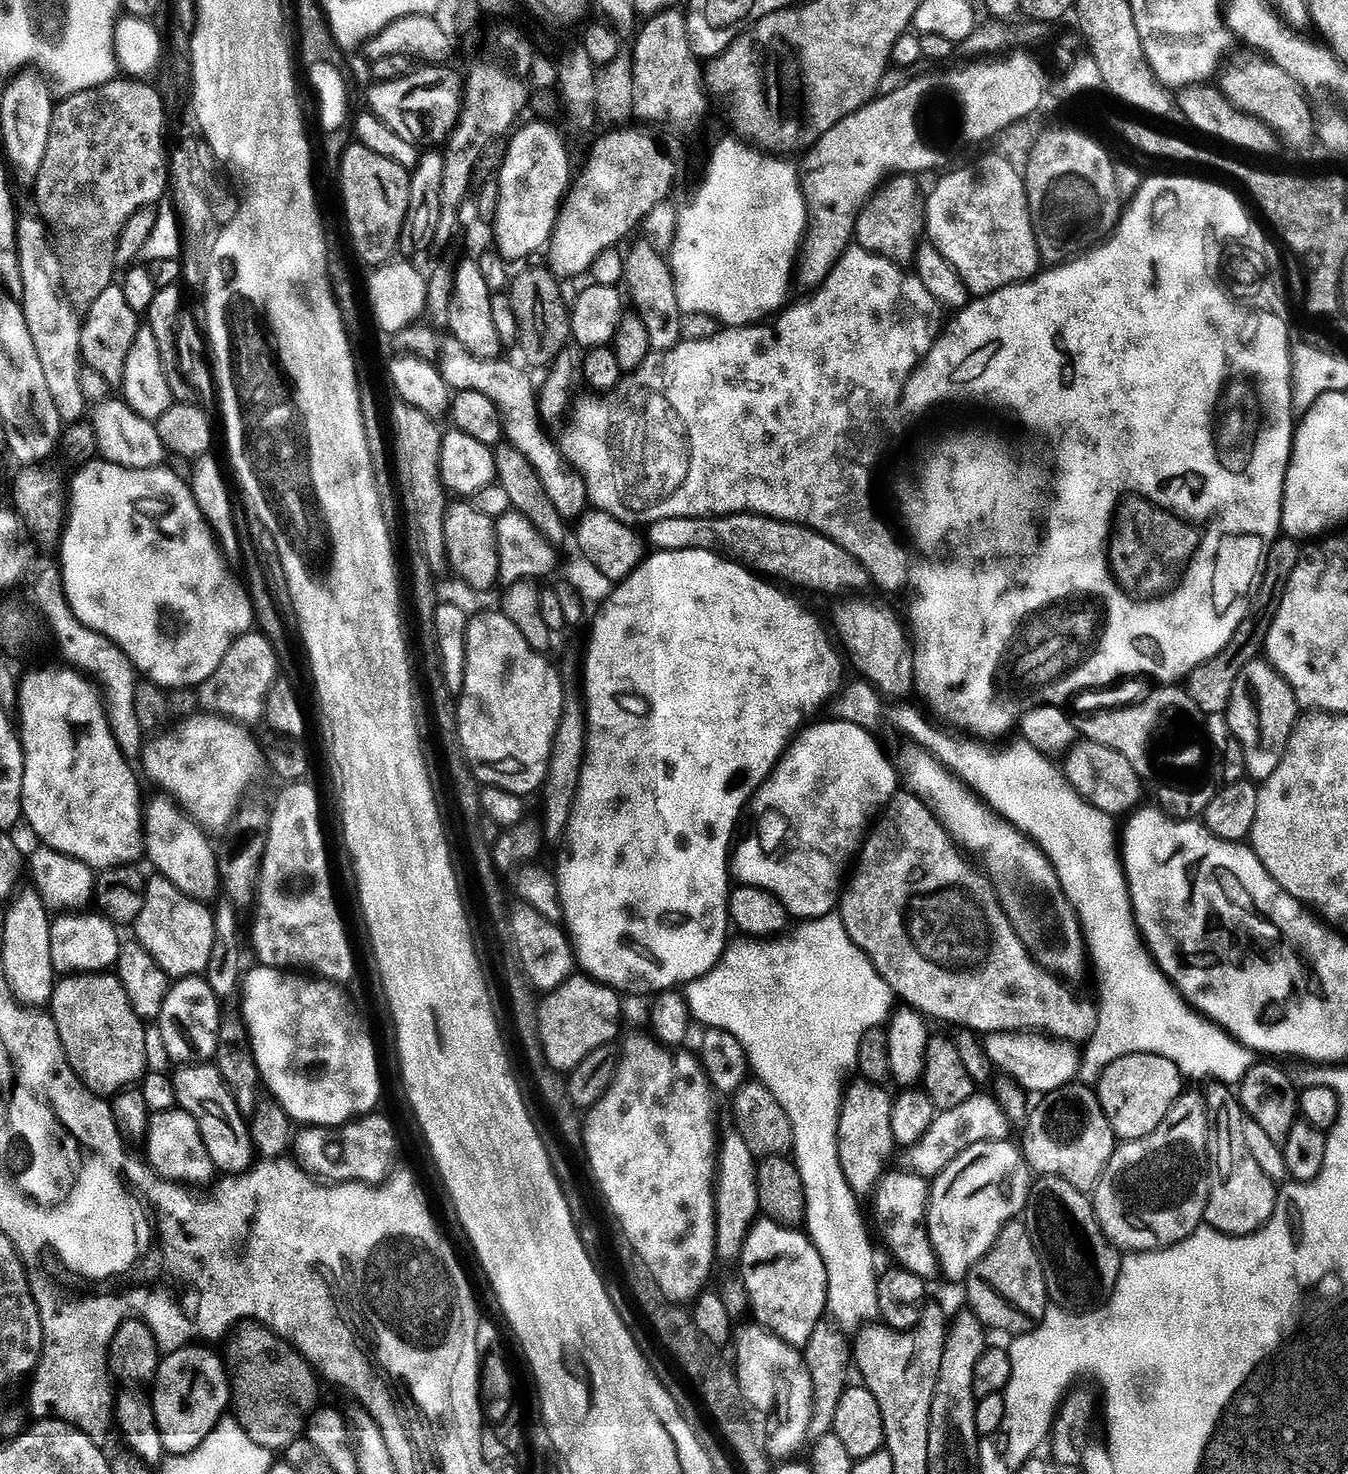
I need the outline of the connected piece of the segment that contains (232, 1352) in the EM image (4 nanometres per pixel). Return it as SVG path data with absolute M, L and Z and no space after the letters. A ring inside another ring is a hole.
M244 1322L231 1333L227 1341L226 1367L228 1378L232 1386L231 1407L234 1409L234 1419L258 1442L258 1446L269 1448L273 1454L287 1450L296 1440L305 1435L309 1417L313 1412L308 1404L312 1404L312 1391L318 1388L313 1369L307 1360L283 1335L277 1335L270 1327L259 1322Z

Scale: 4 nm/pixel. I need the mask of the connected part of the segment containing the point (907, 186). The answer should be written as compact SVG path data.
M896 174L885 179L856 217L855 243L867 252L885 256L901 266L911 265L915 261L916 249L920 247L926 232L926 200L922 192L920 196L920 184L914 177L912 174Z

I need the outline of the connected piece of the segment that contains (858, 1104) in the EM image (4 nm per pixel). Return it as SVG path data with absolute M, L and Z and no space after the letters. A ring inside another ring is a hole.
M856 1084L844 1094L840 1111L840 1161L846 1182L859 1198L871 1197L880 1181L889 1171L888 1159L898 1148L894 1130L891 1128L893 1097L876 1084Z

